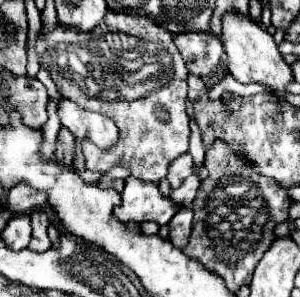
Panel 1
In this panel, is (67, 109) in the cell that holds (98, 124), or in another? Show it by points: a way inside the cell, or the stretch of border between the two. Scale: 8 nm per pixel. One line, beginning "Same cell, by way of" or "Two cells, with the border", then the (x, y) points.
Same cell, by way of (83, 119)

